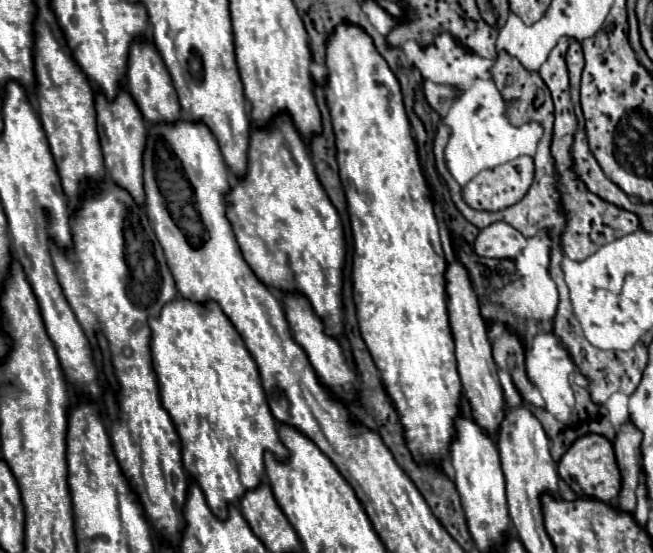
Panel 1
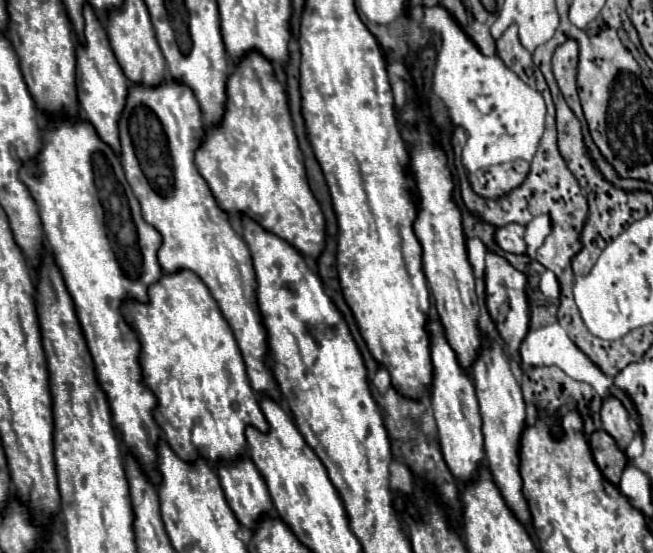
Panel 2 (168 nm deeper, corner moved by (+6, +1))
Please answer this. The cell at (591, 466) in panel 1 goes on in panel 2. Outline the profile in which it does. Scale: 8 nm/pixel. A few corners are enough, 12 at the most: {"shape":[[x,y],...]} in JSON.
{"shape":[[606,430],[590,434],[602,474],[618,484],[626,454]]}

